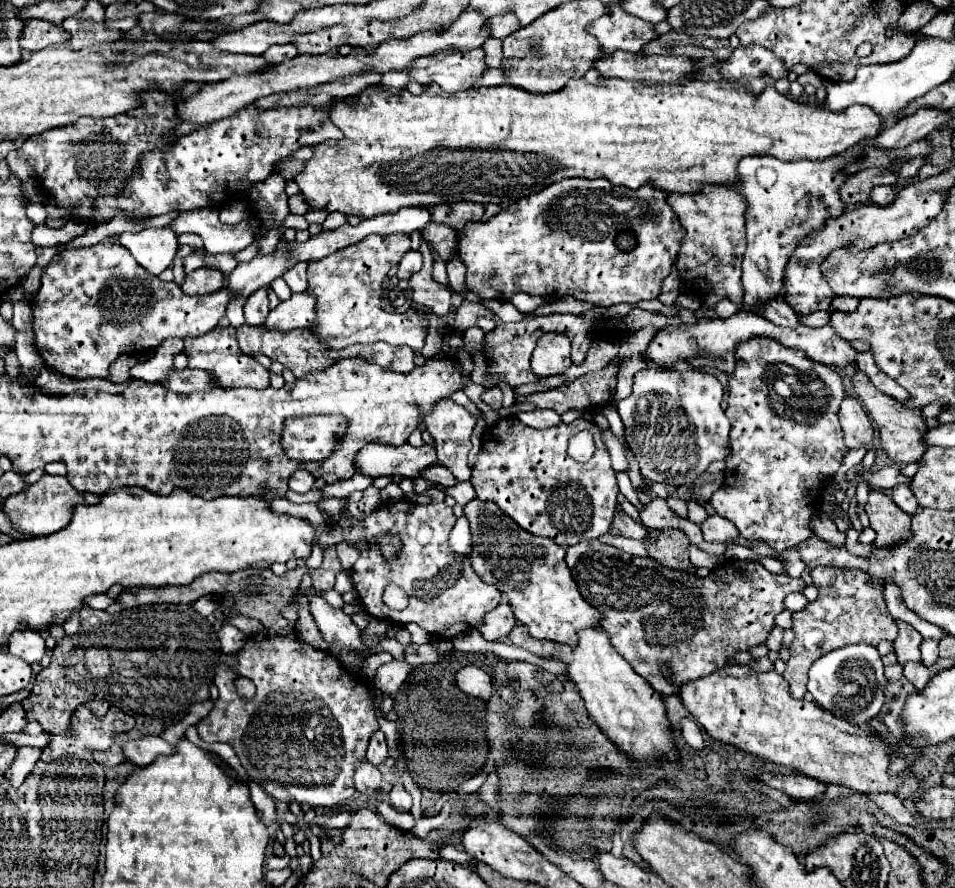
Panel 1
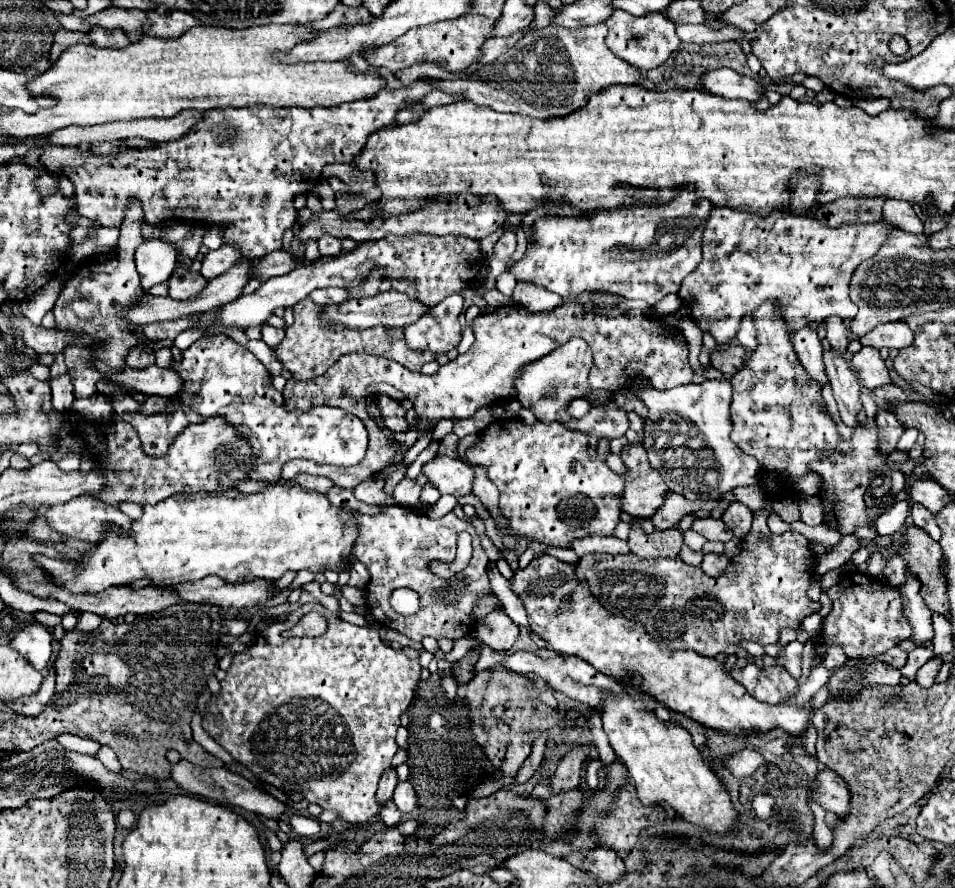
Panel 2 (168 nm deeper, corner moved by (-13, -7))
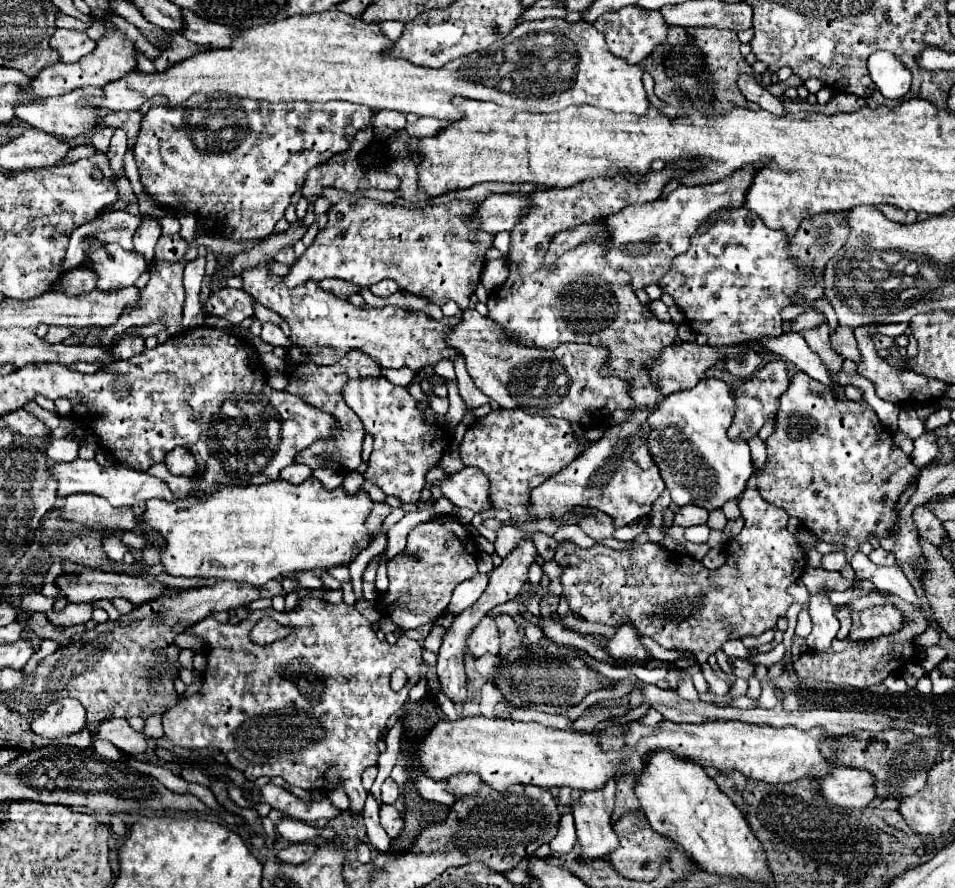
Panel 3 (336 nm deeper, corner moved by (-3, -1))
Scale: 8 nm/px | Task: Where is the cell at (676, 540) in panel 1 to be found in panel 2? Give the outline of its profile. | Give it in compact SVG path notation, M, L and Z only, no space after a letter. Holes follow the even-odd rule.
M630 524L630 536L626 540L632 554L640 558L656 558L656 556L678 556L682 534L678 530L654 532L650 536L644 534L640 524Z

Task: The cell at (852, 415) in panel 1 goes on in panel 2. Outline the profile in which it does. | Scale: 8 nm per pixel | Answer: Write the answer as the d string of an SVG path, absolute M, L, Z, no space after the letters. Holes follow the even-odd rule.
M832 348L826 350L824 364L826 364L828 382L832 386L832 392L840 410L840 418L846 426L852 426L856 424L856 414L862 408L858 376L838 350L832 350Z

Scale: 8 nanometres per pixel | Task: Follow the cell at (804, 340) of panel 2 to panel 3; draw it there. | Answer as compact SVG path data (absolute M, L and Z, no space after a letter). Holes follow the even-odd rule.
M796 372L790 388L780 398L776 418L776 430L766 440L768 464L758 474L760 496L778 508L784 508L790 516L800 518L822 542L832 542L844 532L858 540L866 540L870 534L886 536L896 524L894 504L908 488L910 480L918 476L918 470L910 464L910 456L894 444L892 432L882 426L876 412L866 404L836 400L828 386L806 372Z

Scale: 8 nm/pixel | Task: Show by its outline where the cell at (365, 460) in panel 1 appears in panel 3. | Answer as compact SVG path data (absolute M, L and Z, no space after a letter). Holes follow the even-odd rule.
M464 466L456 474L446 474L440 480L442 494L456 506L470 508L474 512L488 510L488 478L478 468Z

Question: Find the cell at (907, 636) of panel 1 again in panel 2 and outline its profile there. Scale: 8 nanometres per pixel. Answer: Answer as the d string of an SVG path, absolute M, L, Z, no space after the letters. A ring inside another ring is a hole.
M906 572L906 584L898 586L898 592L902 596L902 604L904 604L904 616L908 618L908 622L912 624L914 628L914 634L912 634L912 640L916 644L922 644L922 642L928 642L932 640L934 636L934 630L932 630L932 610L924 604L922 596L920 596L920 580Z

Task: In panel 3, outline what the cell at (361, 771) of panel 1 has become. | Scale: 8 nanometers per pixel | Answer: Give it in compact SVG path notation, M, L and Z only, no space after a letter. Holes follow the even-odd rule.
M390 804L380 806L380 824L382 824L382 828L386 830L386 834L390 838L396 838L400 834L402 826L404 826L398 810L394 806L390 806Z

